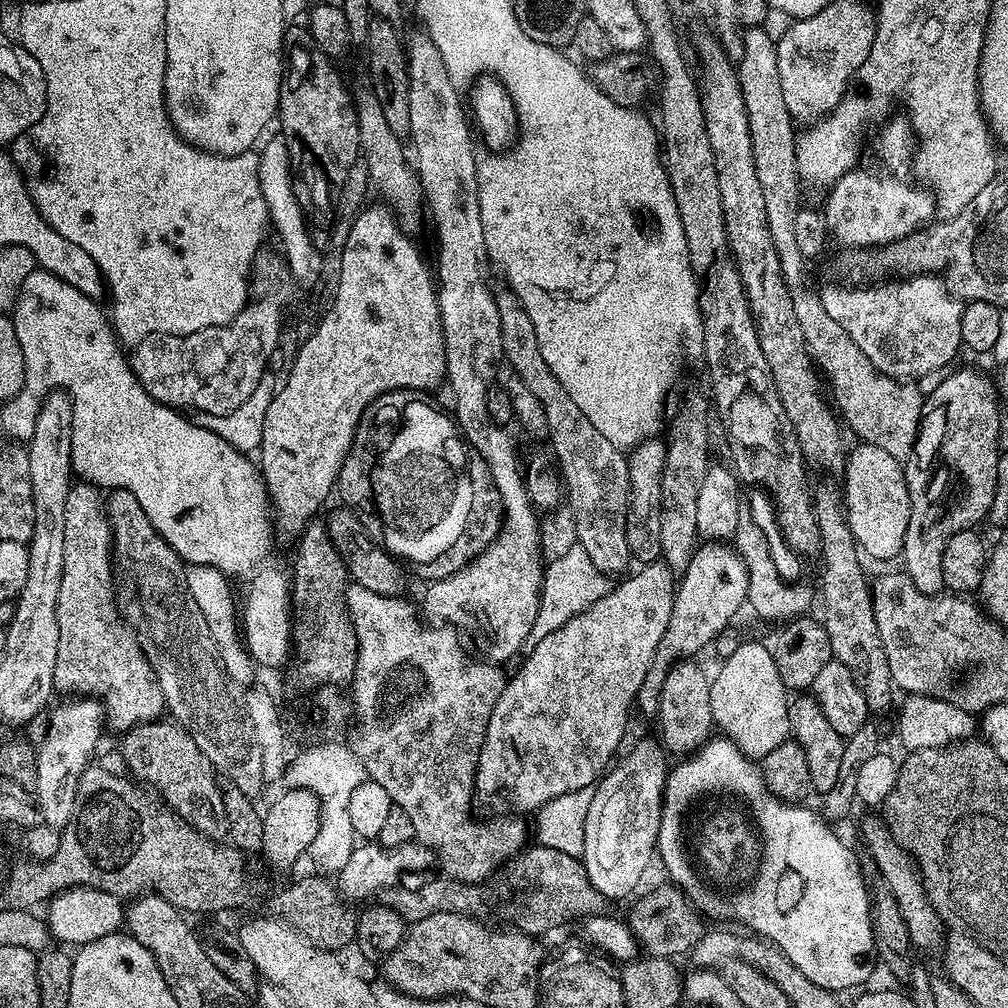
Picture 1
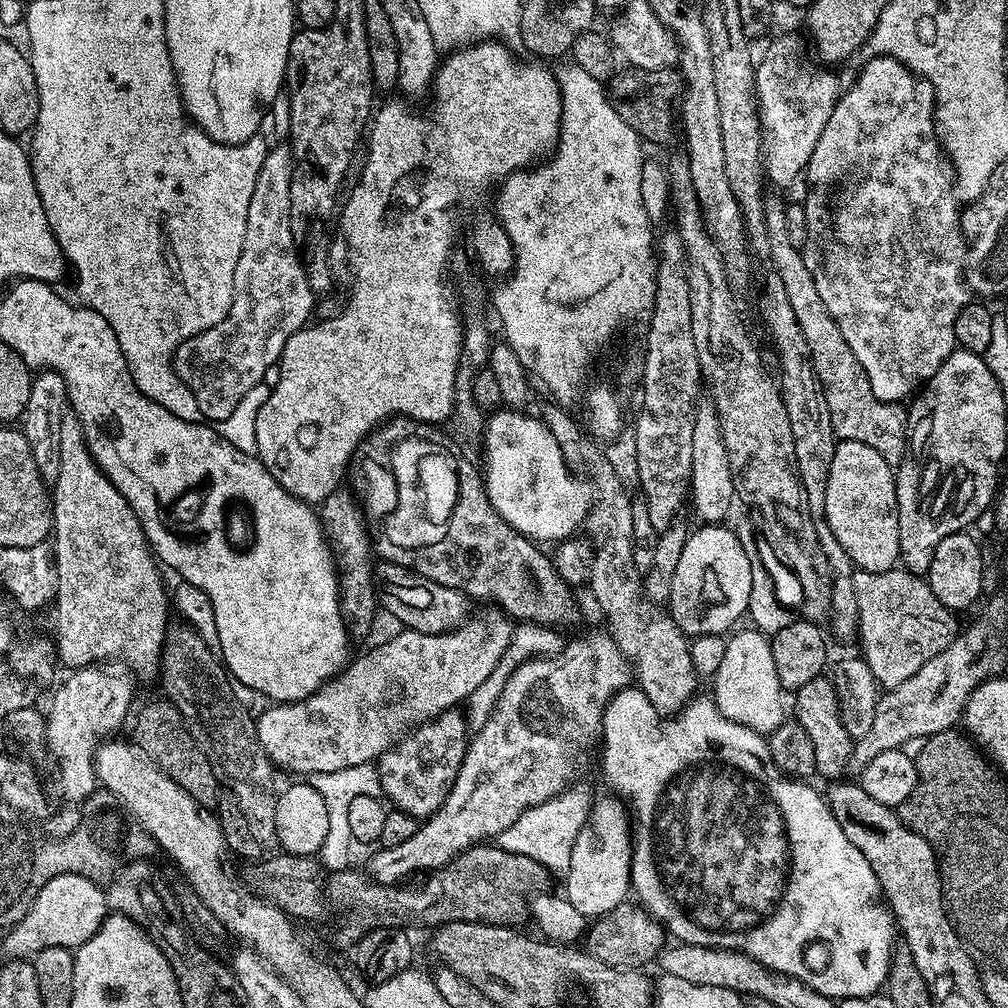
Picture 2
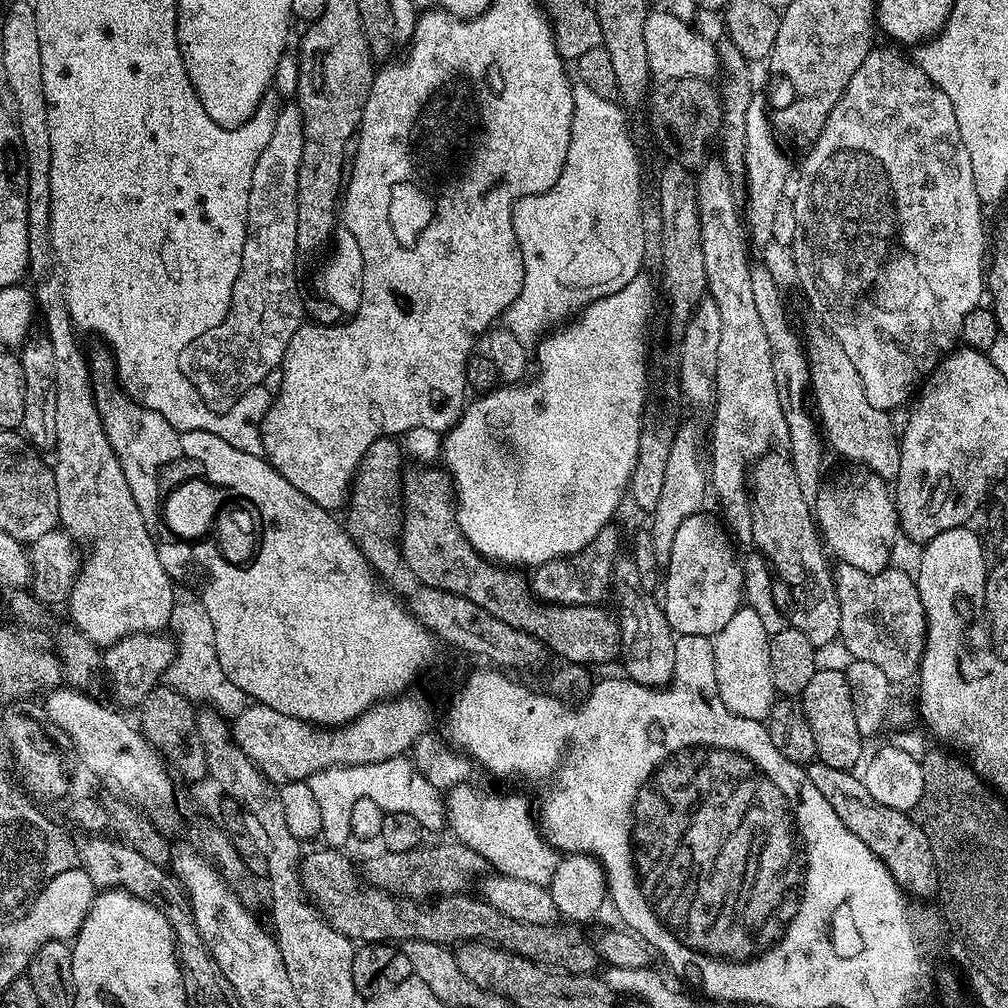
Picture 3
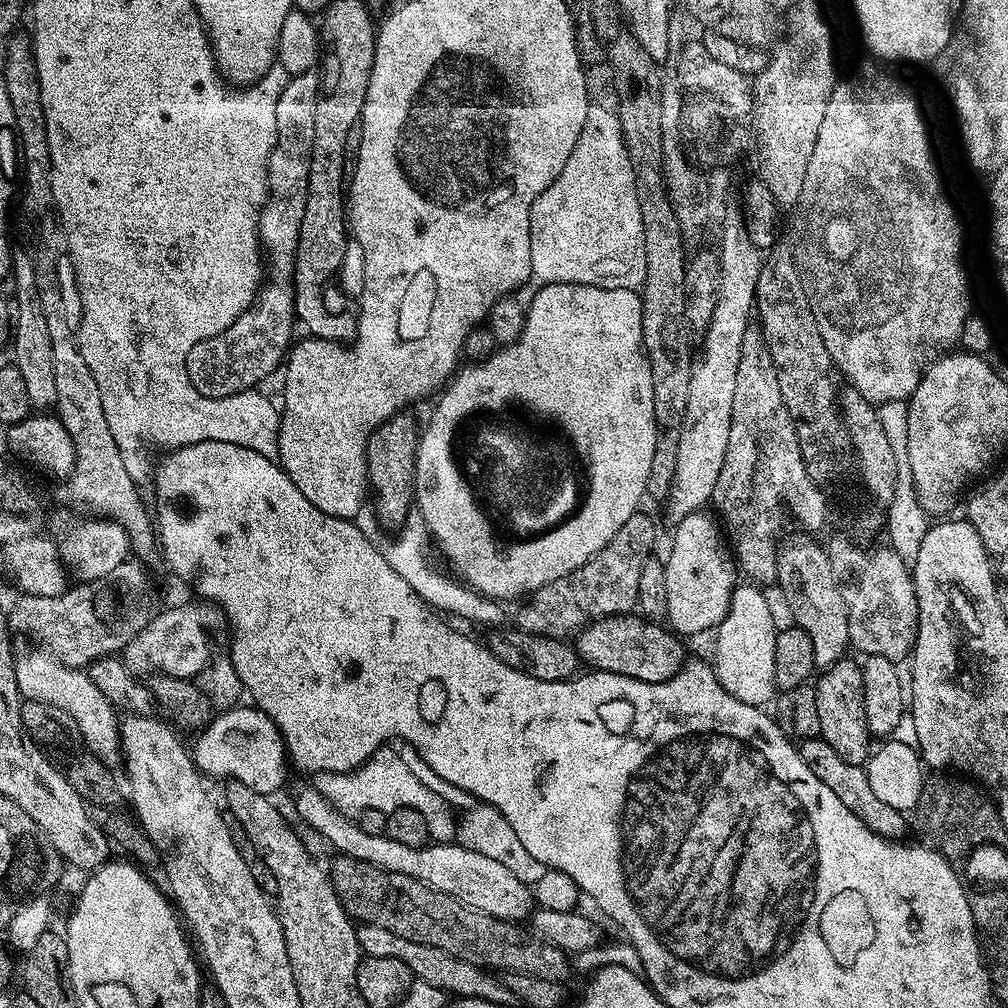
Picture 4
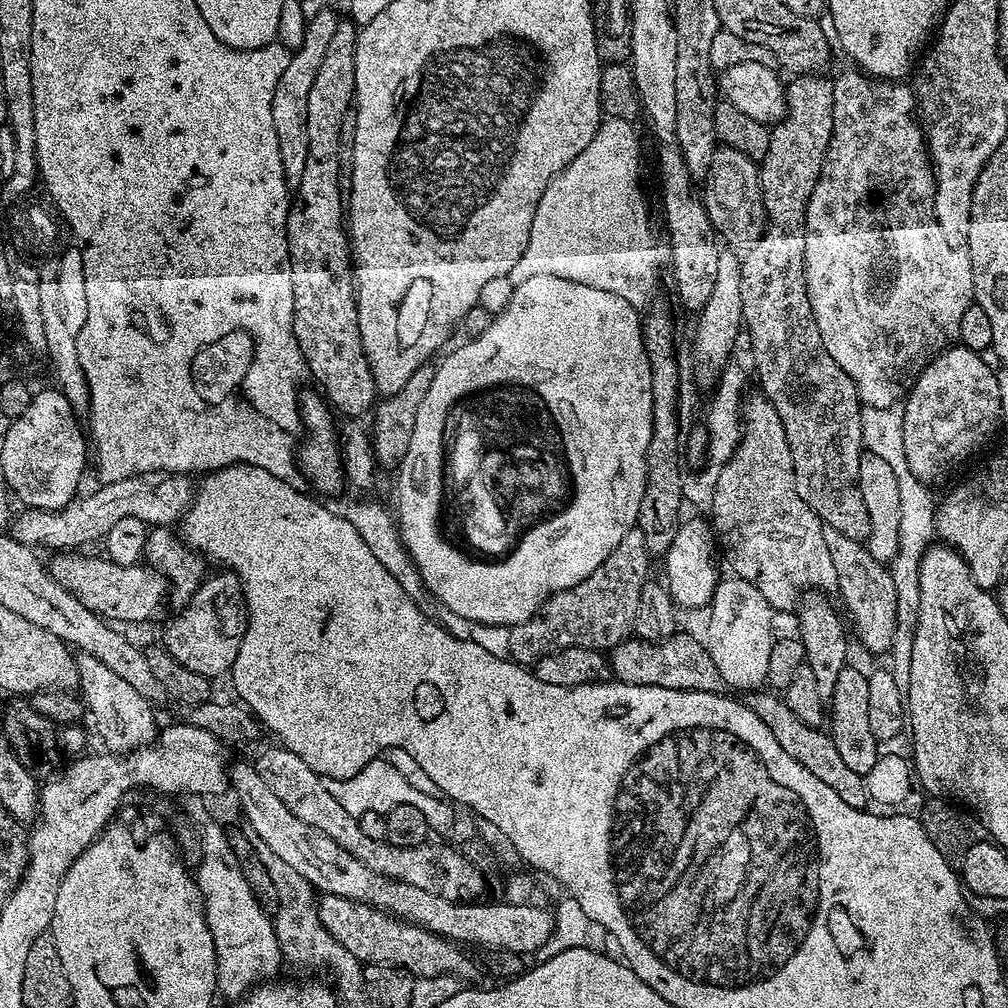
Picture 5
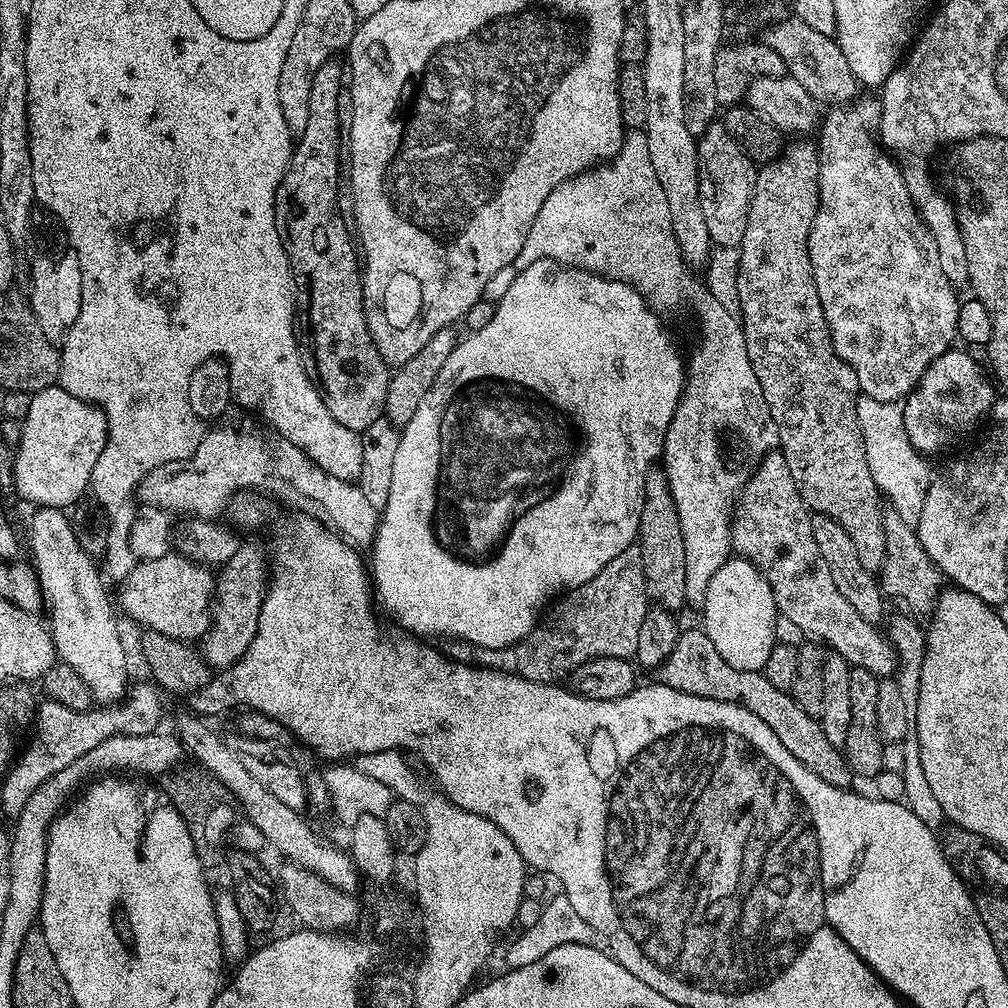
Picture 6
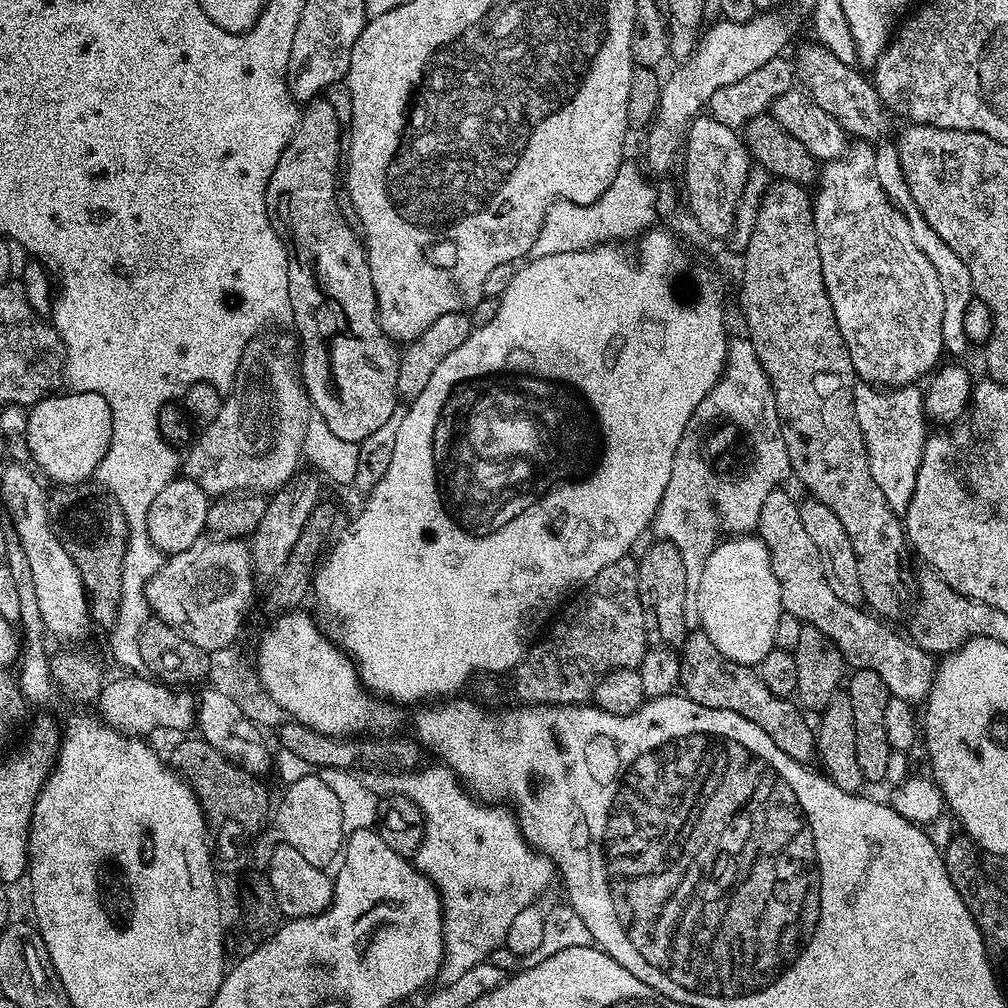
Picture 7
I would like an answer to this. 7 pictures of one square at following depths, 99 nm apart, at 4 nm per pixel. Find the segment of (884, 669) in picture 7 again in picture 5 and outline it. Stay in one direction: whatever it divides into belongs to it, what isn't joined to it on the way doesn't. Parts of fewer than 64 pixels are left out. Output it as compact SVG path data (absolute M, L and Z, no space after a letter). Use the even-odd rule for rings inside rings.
M755 395L743 401L740 445L720 468L710 525L733 573L750 582L773 610L791 612L809 590L835 593L838 570L826 550L824 521L802 502L796 489L790 442L786 442L778 410L764 395Z

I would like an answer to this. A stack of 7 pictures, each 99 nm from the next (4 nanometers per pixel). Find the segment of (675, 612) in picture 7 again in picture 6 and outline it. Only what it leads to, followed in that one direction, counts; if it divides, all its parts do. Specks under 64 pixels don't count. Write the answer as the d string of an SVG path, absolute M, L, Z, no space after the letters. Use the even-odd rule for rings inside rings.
M654 466L644 479L644 501L640 515L638 543L642 550L642 574L646 578L648 599L653 605L669 610L685 607L686 601L686 546L682 534L682 522L678 522L678 510L670 494L663 467Z

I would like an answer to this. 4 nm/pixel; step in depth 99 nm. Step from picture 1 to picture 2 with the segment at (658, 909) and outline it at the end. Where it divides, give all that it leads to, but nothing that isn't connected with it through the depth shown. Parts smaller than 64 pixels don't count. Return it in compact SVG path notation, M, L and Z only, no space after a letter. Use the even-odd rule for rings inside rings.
M632 902L619 904L612 912L593 919L587 925L586 935L582 944L585 944L587 955L594 957L611 968L625 970L640 970L643 964L652 964L666 948L665 929L661 928L657 920L652 919L643 908Z

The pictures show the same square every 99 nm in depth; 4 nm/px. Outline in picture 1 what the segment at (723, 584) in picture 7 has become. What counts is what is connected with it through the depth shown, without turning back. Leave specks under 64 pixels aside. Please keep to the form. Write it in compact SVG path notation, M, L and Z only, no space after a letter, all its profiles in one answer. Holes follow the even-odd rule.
M740 642L734 654L722 660L710 680L710 710L715 727L735 742L749 758L763 758L789 739L789 689L784 687L771 647Z

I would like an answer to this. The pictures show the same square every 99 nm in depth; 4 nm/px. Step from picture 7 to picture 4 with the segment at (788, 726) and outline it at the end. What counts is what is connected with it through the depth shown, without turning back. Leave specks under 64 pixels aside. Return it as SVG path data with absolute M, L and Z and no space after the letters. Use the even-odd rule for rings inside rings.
M629 614L609 620L596 620L578 633L574 647L589 669L634 678L638 682L661 684L678 675L686 663L680 642L681 637L667 627ZM819 738L801 739L798 751L802 762L806 762L814 778L818 778L818 782L829 788L840 799L842 806L854 813L870 831L889 838L903 837L900 835L908 828L907 822L904 821L907 820L905 813L894 810L894 806L886 806L886 802L874 798L874 790L870 790L868 774L863 767L847 764L842 758L838 758L838 754L834 754L834 750L826 741Z

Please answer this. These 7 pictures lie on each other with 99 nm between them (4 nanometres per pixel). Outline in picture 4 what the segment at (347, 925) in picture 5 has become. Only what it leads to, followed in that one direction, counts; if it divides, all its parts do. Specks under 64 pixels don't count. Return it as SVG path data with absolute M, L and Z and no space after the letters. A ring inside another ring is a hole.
M360 924L356 929L356 937L358 938L360 951L364 956L398 958L398 962L406 962L406 966L410 966L415 979L426 982L430 986L438 986L438 990L449 993L453 997L473 996L490 1002L498 1002L502 1006L515 1005L517 1003L517 998L510 991L507 983L504 983L489 971L479 968L476 964L462 962L458 958L446 954L446 950L435 948L434 946L426 946L418 942L410 942L410 938L398 938L398 934L373 924Z

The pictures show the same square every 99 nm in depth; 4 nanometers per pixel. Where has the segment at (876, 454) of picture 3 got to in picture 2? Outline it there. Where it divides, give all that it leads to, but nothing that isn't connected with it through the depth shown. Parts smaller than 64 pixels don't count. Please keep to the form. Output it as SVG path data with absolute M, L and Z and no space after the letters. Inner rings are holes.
M769 203L764 209L770 242L770 268L778 274L778 278L782 278L782 287L794 309L794 318L798 318L798 326L802 326L812 369L816 372L816 380L820 383L826 406L830 410L830 422L840 440L864 442L878 450L886 462L899 466L904 463L908 451L909 413L903 403L887 404L874 398L866 370L862 370L858 358L854 358L854 350L846 346L846 338L842 338L838 326L825 312L822 298L818 298L818 289L814 286L814 278L810 278L810 270L806 270L801 249L795 248L790 242L784 210L783 203Z

